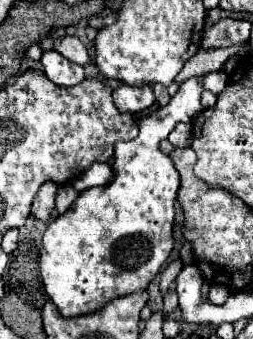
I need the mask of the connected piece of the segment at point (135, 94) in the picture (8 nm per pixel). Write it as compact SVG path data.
M120 85L120 89L112 93L112 99L122 113L138 113L154 103L154 93L150 85L148 87Z

